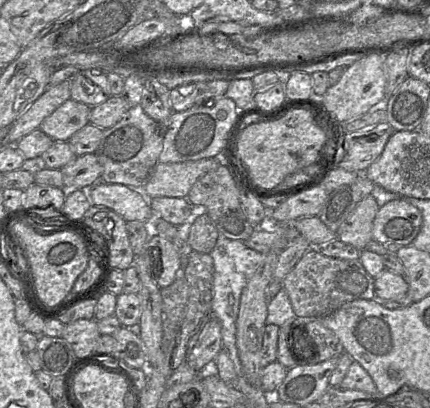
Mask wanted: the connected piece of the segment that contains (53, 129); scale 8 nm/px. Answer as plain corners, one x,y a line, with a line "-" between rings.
68,99
51,115
46,117
38,129
53,141
68,142
74,133
89,122
91,107

